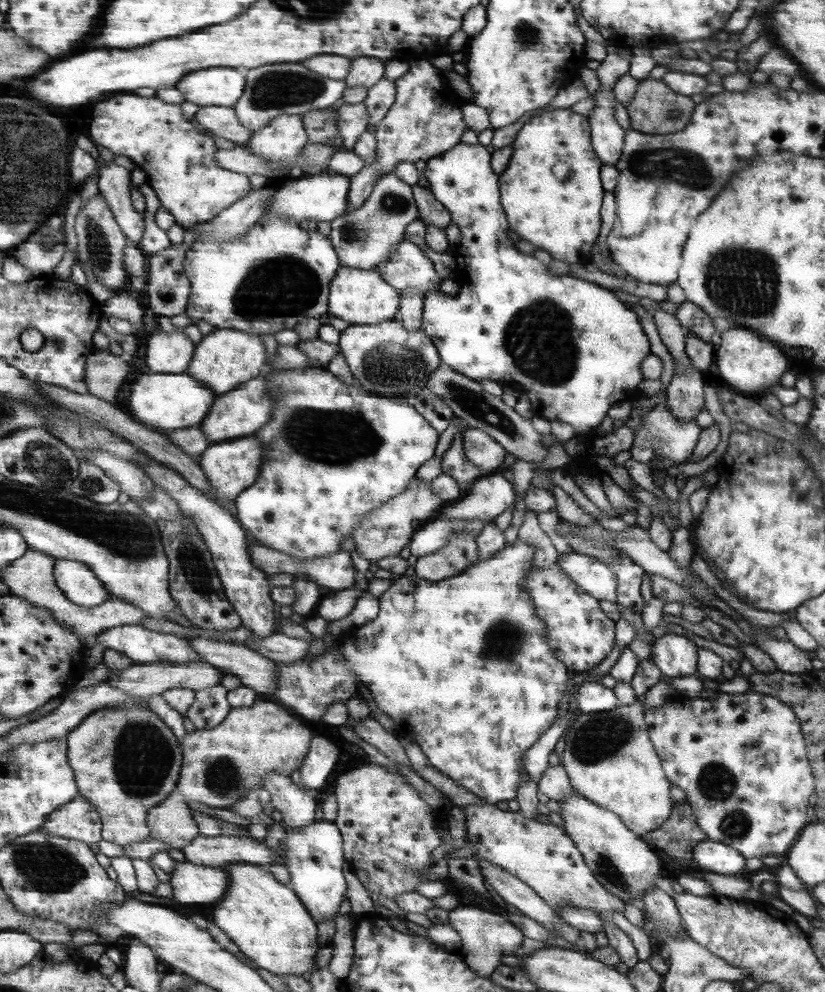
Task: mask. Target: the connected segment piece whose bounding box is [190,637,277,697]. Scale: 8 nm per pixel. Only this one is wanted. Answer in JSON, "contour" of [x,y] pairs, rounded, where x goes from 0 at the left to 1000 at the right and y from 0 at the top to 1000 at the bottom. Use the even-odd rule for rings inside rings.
{"contour":[[[232,643],[230,649],[235,653],[235,657],[242,659],[245,666],[259,671],[270,679],[282,679],[292,685],[292,690],[309,696],[312,699],[318,700],[320,703],[322,700],[327,700],[336,693],[336,683],[333,683],[333,671],[332,667],[325,663],[316,661],[302,655],[295,650],[274,647],[264,647],[262,645],[250,645],[248,643]]]}

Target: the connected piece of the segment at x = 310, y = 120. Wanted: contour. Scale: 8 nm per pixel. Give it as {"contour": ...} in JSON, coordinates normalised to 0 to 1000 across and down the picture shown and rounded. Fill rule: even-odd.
{"contour":[[[402,108],[395,111],[381,111],[365,117],[375,143],[395,147],[416,147],[411,119]]]}

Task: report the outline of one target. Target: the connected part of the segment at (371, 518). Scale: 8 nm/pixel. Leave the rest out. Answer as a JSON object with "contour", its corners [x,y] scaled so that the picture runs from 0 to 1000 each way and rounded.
{"contour":[[[502,482],[496,491],[470,507],[448,516],[429,535],[427,543],[430,546],[429,558],[453,567],[468,560],[484,559],[491,550],[497,550],[501,540],[510,535],[522,524],[531,522],[541,505],[535,504],[525,496],[522,487],[514,487]]]}

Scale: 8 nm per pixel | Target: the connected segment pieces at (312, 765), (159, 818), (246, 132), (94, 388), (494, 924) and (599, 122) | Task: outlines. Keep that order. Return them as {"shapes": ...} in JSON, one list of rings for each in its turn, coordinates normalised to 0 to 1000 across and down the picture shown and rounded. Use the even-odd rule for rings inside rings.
{"shapes":[[[[402,740],[382,742],[364,776],[365,792],[384,796],[393,795],[398,782],[406,778],[410,764],[412,764],[412,757],[402,746]]],[[[207,802],[179,819],[179,832],[183,835],[182,845],[198,849],[204,856],[216,855],[216,857],[219,857],[219,855],[233,850],[241,842],[240,834],[233,825],[228,808],[216,808],[216,806],[207,804]]],[[[247,107],[240,109],[236,121],[263,138],[274,139],[293,148],[305,135],[305,131],[291,125],[284,109],[276,107]]],[[[132,351],[120,352],[108,359],[103,382],[109,396],[141,407],[148,389],[158,379],[158,364],[153,358],[141,359]]],[[[555,913],[544,918],[543,931],[555,940],[559,946],[558,962],[562,963],[566,972],[584,984],[594,984],[601,975],[608,972],[606,966],[610,962],[624,962],[635,945],[633,939],[623,933],[606,917],[589,919],[584,915]]],[[[725,88],[722,95],[718,97],[722,102],[722,109],[712,120],[716,125],[719,149],[728,158],[730,165],[744,167],[752,161],[759,133],[745,119],[743,88],[736,89],[737,91],[730,90]]]]}

